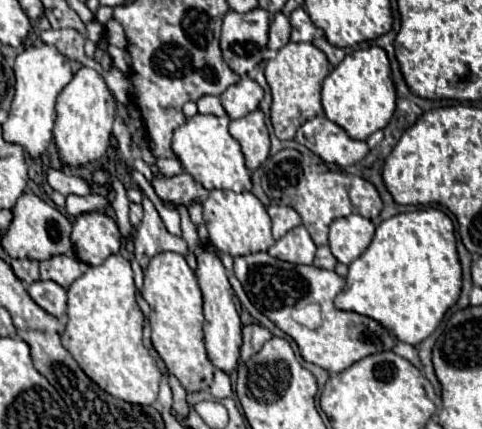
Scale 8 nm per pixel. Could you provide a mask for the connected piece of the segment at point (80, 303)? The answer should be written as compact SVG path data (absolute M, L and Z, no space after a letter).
M122 254L110 256L100 266L90 266L68 288L68 324L62 344L86 376L100 384L108 394L130 404L148 406L158 398L162 374L142 342L144 314L136 304L134 294L134 272Z

